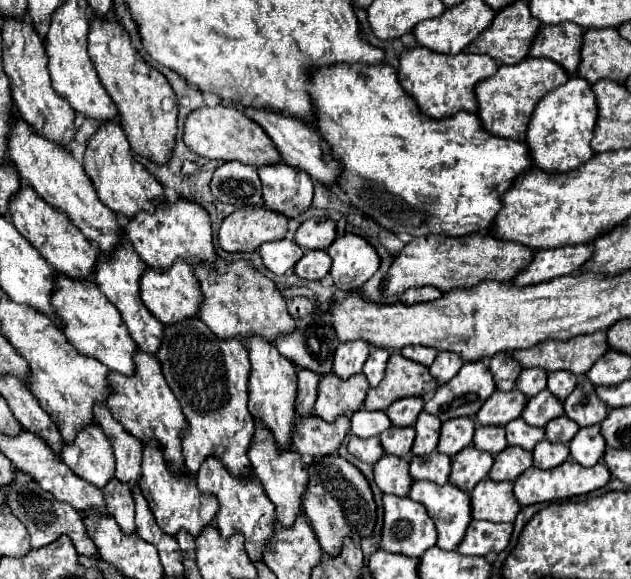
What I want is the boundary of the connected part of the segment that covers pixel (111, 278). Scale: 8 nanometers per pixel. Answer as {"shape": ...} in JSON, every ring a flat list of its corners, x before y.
{"shape":[[119,228,119,240,115,244,115,248,111,252,103,252,97,248,97,264,95,264,95,282,99,286,99,290,117,306,117,310,123,316,123,322,127,324,133,340,137,342,137,346,145,352,157,352,161,338,163,338,163,324,151,316,151,312,143,306,143,302,139,300,139,274,145,270,147,266,143,264,143,260,139,258,139,254,135,252,135,248,131,248,131,242,127,240,125,232]]}

